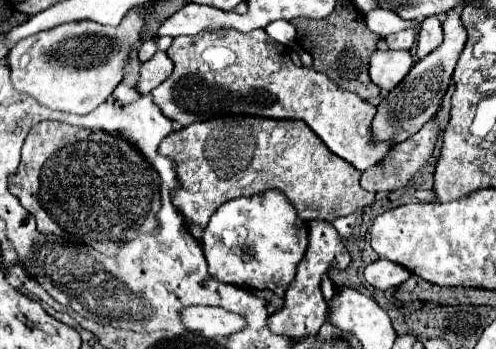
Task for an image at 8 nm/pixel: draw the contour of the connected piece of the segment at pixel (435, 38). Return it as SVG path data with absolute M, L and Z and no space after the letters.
M427 17L421 23L419 29L419 41L417 41L417 57L423 59L427 57L433 49L437 49L443 41L443 29L441 21L437 17Z

